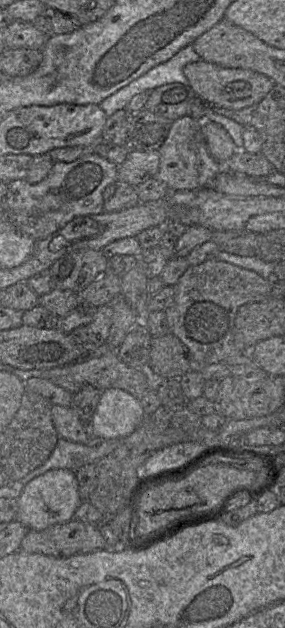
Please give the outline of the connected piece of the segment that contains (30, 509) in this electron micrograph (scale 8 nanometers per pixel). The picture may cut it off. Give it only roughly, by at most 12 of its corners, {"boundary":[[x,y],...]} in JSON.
{"boundary":[[75,471],[30,481],[16,520],[29,530],[66,523],[82,500]]}

